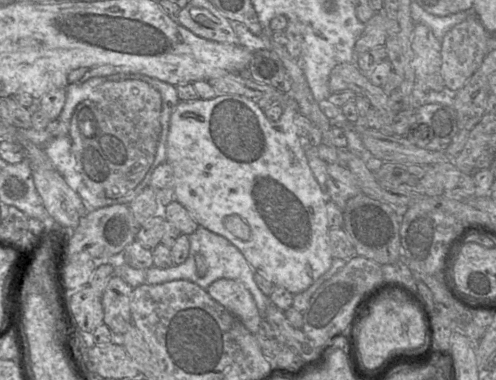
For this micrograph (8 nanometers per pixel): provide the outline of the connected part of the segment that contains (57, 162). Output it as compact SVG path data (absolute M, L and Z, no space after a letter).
M69 136L54 137L44 152L54 165L54 169L63 177L68 186L75 191L90 209L98 209L116 204L130 204L147 186L149 186L152 170L149 169L144 179L129 193L118 198L100 198L94 195L83 183L76 170L75 158L71 151Z

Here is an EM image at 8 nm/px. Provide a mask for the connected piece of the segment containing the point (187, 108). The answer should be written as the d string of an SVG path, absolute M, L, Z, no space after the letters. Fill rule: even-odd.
M218 94L212 99L179 101L170 118L170 129L167 141L166 162L174 174L174 198L178 201L199 226L214 232L230 241L243 254L255 272L263 274L275 286L282 286L293 294L309 288L319 277L329 270L333 257L329 242L329 223L326 203L330 199L316 180L303 149L302 139L297 133L295 116L300 113L296 100L289 96L284 103L282 116L278 121L269 120L257 102L245 96L235 94Z

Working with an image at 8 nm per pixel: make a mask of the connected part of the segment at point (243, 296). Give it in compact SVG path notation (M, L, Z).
M218 279L206 289L207 293L236 316L251 333L256 334L262 315L251 293L238 281Z

